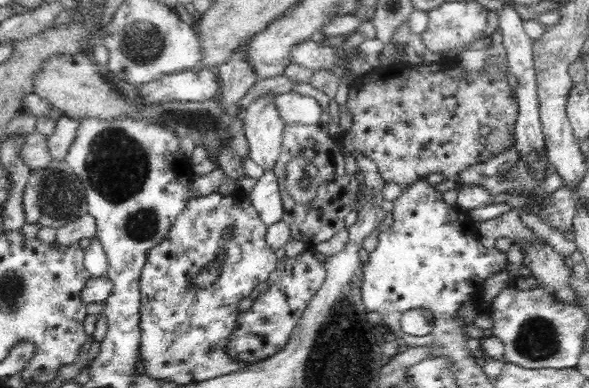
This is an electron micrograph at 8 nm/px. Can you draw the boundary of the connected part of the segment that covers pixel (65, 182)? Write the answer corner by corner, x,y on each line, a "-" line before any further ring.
53,160
52,163
44,169
30,170
23,193
22,203
24,204
24,216
26,216
26,222
36,223
38,227
50,226
54,227
54,229
58,229
69,221
87,213
87,199
85,196
84,184
72,169
68,167
65,160

